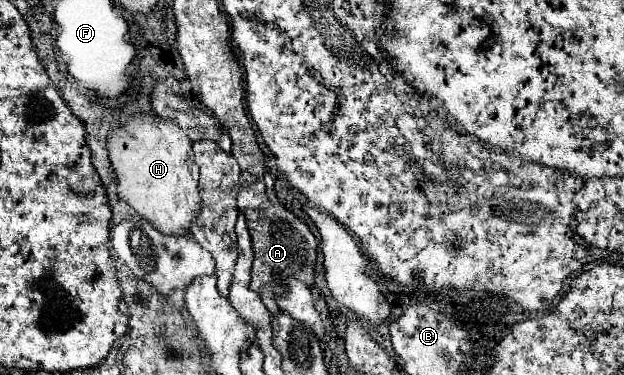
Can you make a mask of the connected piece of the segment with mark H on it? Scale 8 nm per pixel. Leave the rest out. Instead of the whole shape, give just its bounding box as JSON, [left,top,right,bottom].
[109,114,201,234]

